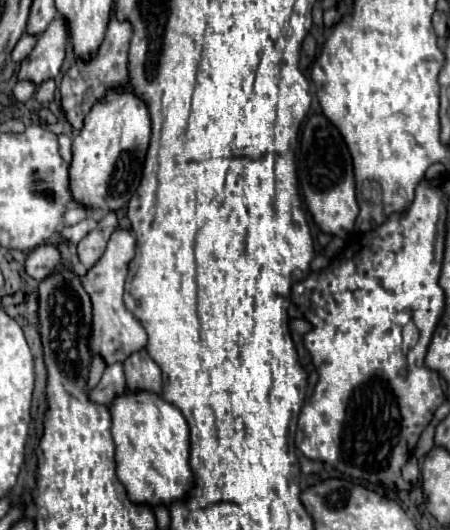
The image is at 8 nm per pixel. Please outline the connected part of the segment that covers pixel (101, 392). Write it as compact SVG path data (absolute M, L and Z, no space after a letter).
M115 362L105 368L101 382L95 386L95 390L91 390L91 398L95 402L111 406L111 402L117 396L123 396L125 390L127 390L127 384L125 384L125 376L123 376L123 364Z

